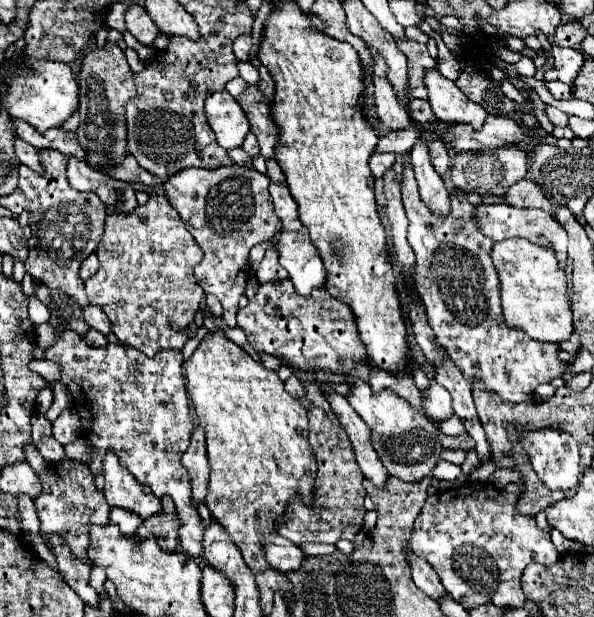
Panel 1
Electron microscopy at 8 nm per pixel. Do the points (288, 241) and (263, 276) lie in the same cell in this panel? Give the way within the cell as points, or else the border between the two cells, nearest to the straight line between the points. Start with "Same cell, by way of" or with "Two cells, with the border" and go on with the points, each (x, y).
Two cells, with the border (273, 244), (276, 245), (279, 251), (279, 264), (284, 269), (286, 269), (289, 278)

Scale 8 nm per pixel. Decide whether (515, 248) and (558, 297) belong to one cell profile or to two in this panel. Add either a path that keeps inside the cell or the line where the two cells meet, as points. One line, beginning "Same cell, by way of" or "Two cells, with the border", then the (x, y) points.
Same cell, by way of (559, 292)

